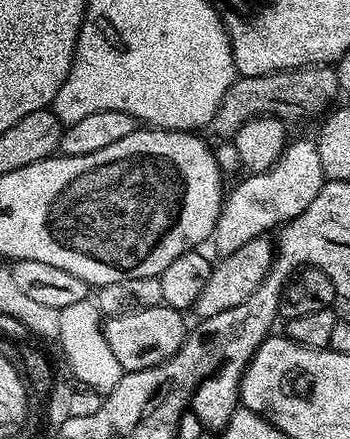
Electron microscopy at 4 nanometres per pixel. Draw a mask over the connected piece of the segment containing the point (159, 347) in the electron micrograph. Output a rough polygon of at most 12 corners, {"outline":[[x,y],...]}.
{"outline":[[161,304],[106,318],[116,366],[168,361],[187,339],[180,310]]}

